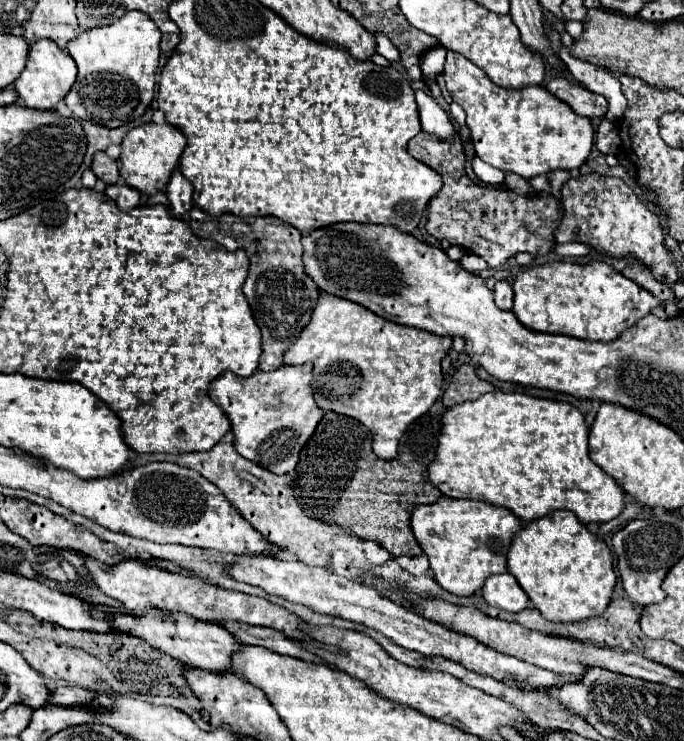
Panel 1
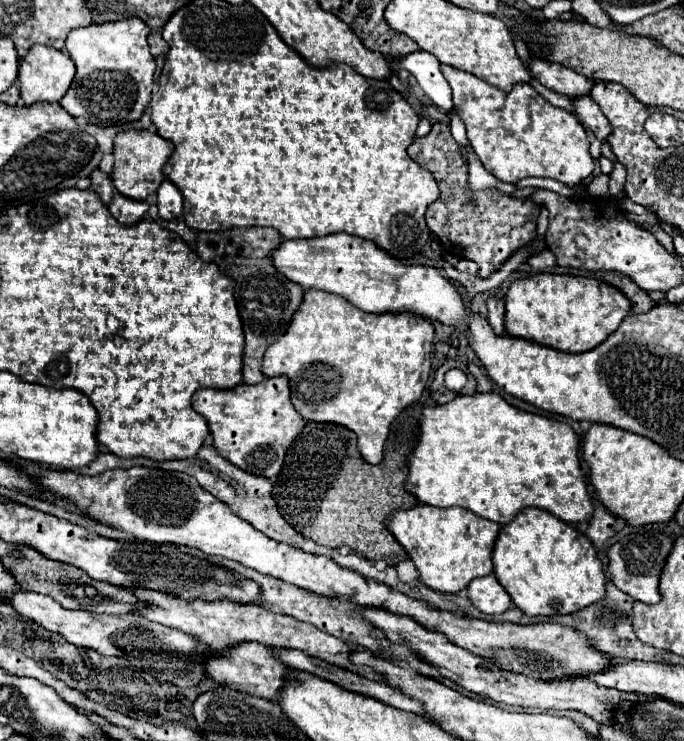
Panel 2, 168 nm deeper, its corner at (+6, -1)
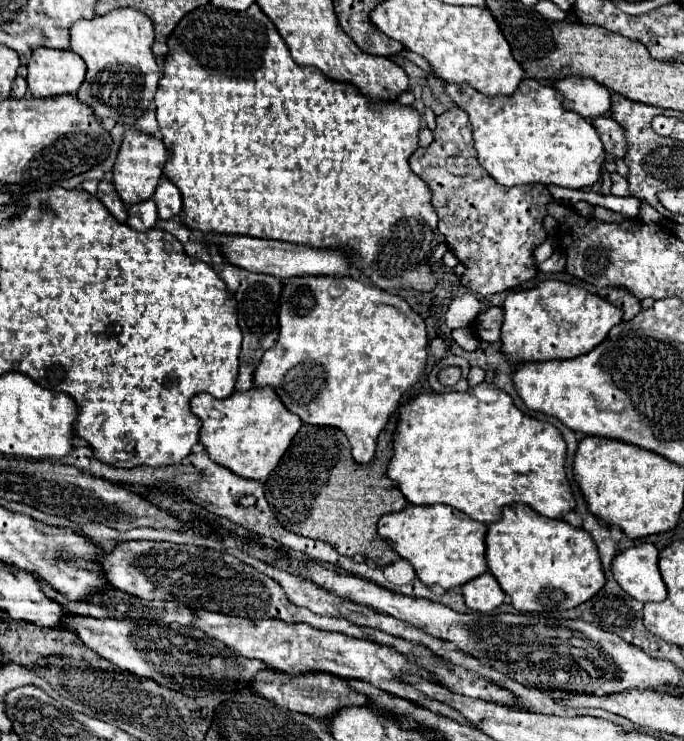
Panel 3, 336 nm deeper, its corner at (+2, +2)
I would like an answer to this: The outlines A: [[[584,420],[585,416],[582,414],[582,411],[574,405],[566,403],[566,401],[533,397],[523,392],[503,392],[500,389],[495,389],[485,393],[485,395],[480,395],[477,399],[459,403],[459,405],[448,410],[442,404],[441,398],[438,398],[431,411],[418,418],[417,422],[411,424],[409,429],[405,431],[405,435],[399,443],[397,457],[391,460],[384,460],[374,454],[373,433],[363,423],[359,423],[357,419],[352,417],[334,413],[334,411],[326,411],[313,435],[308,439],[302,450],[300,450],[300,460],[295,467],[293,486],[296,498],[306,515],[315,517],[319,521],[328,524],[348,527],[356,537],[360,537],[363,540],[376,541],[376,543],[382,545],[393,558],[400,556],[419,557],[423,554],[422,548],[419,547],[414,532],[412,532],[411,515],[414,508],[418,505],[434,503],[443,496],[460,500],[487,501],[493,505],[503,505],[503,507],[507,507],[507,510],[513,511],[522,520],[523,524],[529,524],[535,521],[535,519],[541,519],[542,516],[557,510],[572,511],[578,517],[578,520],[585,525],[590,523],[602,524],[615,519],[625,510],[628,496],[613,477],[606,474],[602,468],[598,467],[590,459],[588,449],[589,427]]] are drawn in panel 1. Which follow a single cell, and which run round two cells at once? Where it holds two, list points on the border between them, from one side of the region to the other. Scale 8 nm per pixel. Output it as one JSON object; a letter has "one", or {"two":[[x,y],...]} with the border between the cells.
{"A":{"two":[[447,410],[441,416],[442,425],[437,448],[426,471],[427,479],[442,496]]}}

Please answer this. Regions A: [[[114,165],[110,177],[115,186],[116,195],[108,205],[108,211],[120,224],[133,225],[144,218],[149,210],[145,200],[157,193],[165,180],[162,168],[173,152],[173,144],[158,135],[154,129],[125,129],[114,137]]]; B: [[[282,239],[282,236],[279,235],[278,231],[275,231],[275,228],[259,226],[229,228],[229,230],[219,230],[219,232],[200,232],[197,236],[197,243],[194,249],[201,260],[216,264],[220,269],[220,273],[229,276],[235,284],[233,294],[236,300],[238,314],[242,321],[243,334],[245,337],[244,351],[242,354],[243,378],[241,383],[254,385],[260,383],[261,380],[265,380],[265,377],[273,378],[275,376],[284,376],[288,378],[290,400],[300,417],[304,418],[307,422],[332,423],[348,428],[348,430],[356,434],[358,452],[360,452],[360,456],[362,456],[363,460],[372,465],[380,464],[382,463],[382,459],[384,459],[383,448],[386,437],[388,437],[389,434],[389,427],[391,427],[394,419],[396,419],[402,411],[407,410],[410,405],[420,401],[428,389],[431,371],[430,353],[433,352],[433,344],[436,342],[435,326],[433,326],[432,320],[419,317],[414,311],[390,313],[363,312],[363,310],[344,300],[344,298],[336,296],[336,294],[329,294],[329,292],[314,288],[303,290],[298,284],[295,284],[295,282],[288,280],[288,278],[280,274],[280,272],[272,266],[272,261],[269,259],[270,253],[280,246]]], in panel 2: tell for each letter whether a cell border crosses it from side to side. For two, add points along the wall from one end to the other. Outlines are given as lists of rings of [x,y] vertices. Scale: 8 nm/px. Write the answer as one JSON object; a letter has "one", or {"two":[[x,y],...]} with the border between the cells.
{"A":{"two":[[117,193],[131,198],[144,201]]},"B":{"two":[[304,290],[299,306],[291,316],[286,330],[263,353],[260,370],[264,377]]}}

